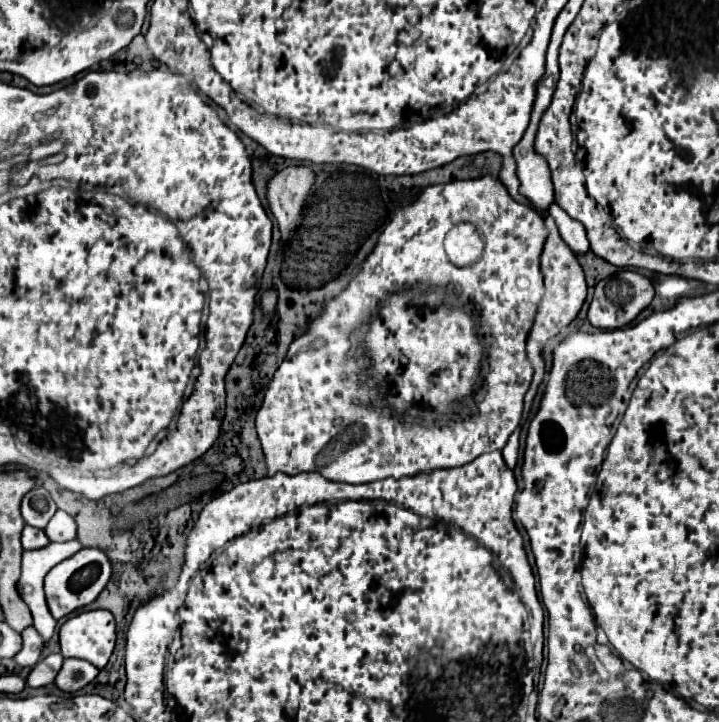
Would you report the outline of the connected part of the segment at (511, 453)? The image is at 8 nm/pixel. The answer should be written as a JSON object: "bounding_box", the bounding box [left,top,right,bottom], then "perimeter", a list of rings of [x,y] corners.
{"bounding_box":[501,430,519,468],"perimeter":[[[519,430],[511,434],[509,442],[501,450],[503,452],[503,458],[505,458],[505,462],[507,462],[509,468],[515,468],[515,464],[517,464],[517,450],[519,450]]]}

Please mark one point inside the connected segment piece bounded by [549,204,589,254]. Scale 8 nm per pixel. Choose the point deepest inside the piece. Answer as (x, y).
(573, 233)

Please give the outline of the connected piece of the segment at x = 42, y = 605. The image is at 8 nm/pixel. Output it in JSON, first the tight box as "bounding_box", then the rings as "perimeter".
{"bounding_box":[19,540,83,640],"perimeter":[[[77,540],[63,542],[63,544],[47,544],[39,550],[23,550],[21,560],[21,578],[19,578],[19,596],[25,604],[29,604],[33,626],[43,636],[43,640],[49,640],[55,632],[55,618],[51,616],[45,594],[43,594],[43,578],[61,560],[67,560],[73,556],[79,548],[83,548]]]}

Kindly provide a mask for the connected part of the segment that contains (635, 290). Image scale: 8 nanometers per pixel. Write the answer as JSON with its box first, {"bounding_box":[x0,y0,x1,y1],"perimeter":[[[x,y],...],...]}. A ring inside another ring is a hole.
{"bounding_box":[587,270,655,330],"perimeter":[[[621,270],[613,276],[603,278],[601,282],[597,282],[587,318],[595,328],[601,328],[601,330],[623,328],[631,320],[635,320],[637,314],[645,306],[649,306],[649,302],[653,300],[653,294],[655,294],[655,290],[653,290],[653,284],[649,282],[649,278],[645,278],[645,276],[641,276],[639,272],[633,272],[633,270]]]}

